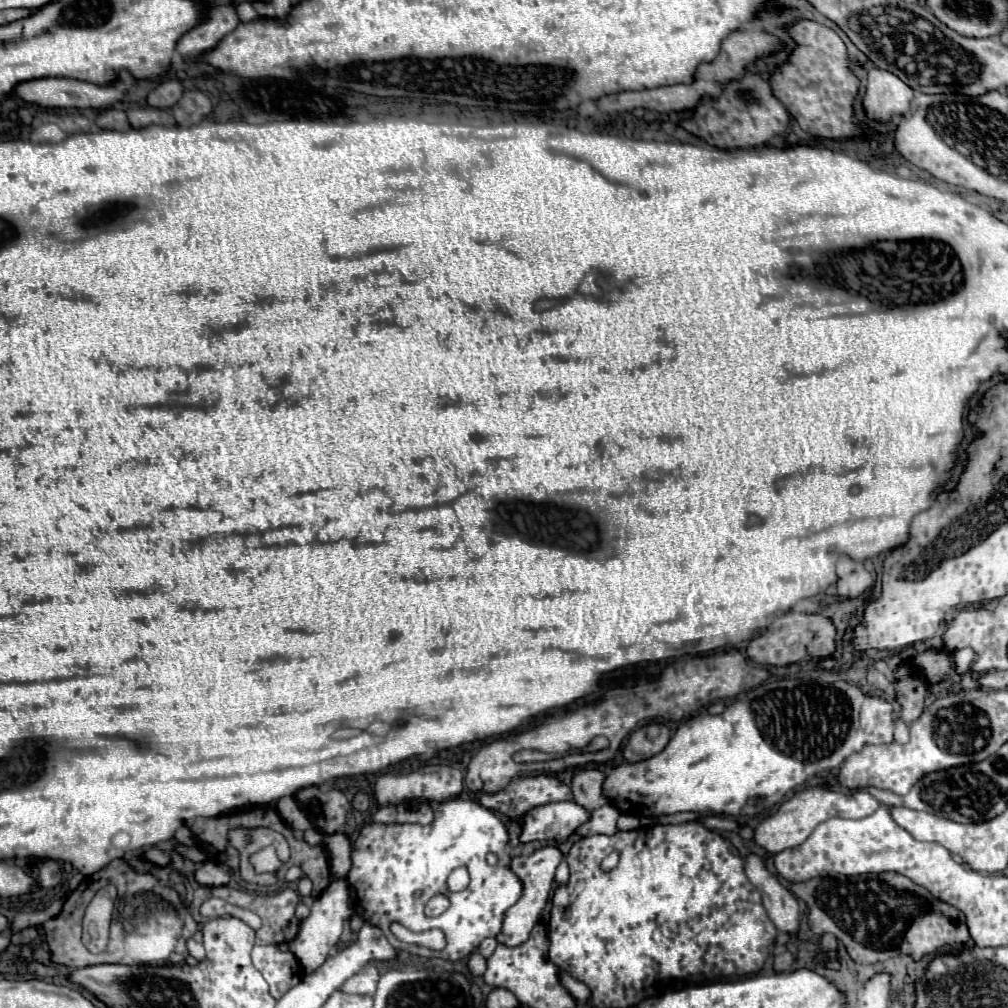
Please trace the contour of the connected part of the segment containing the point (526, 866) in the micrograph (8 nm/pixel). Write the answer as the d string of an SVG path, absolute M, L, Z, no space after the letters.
M547 845L539 851L535 851L533 855L529 857L513 857L511 859L511 869L515 871L515 875L523 881L523 895L521 899L505 913L505 921L503 921L503 929L501 933L497 935L497 941L503 943L503 945L509 945L509 947L515 947L515 945L521 945L523 941L527 941L533 925L537 923L543 907L547 905L547 899L549 899L549 891L551 891L551 885L553 885L553 879L555 879L555 871L559 867L559 863L563 861L563 851L555 845Z

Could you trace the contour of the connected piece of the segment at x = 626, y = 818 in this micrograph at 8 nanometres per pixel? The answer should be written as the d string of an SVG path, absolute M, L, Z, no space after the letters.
M621 814L617 821L617 828L621 831L629 831L639 828L640 821L637 816Z

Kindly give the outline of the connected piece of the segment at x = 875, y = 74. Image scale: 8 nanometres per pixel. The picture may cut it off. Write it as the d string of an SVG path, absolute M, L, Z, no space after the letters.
M871 67L867 79L869 87L865 91L863 105L869 117L889 121L893 115L905 115L909 111L913 89L897 75L879 67Z

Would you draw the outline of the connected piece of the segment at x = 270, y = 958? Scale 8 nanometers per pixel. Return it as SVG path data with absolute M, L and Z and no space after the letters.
M255 945L251 951L253 965L263 973L275 999L291 989L291 955L289 951L281 953L275 945Z

